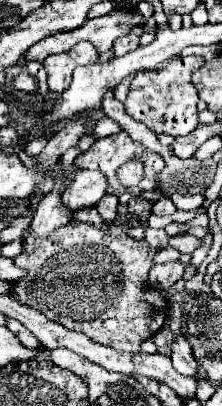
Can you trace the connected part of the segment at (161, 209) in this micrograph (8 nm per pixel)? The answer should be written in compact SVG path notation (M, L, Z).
M170 197L158 199L158 201L154 203L154 207L152 207L152 213L154 213L154 215L172 215L174 211L176 211L176 207L174 207L174 203L172 203Z

